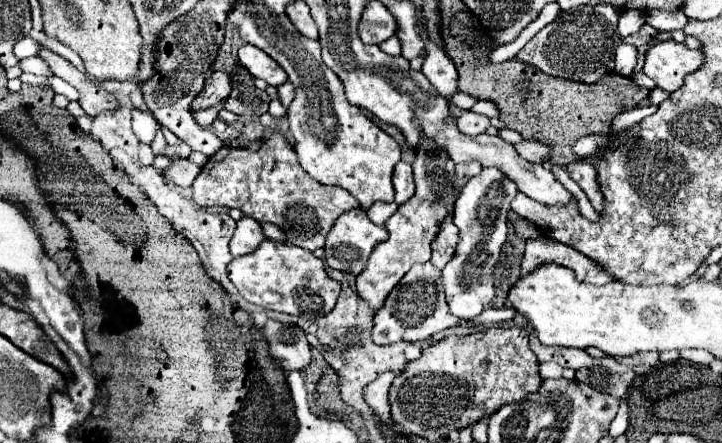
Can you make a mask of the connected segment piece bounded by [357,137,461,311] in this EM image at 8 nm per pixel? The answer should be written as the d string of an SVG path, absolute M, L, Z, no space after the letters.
M425 137L421 141L423 143L419 143L413 161L415 195L399 205L397 213L385 223L389 239L373 247L367 267L357 275L357 293L367 299L367 303L371 303L373 311L383 305L383 299L389 295L389 291L415 263L427 263L431 259L431 243L437 237L443 219L453 213L455 201L461 191L459 187L455 187L455 163L451 163L447 151L435 149L433 143Z

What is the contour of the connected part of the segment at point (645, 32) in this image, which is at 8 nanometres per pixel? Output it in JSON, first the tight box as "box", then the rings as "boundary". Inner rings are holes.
{"box":[623,23,657,47],"boundary":[[[645,23],[637,33],[623,37],[623,43],[629,43],[633,47],[641,47],[641,45],[649,45],[655,39],[655,35],[657,35],[657,29],[653,29],[651,25]]]}

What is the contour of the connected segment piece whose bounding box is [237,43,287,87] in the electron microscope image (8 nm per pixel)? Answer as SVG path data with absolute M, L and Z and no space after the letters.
M241 45L237 59L253 77L267 81L269 85L279 87L287 81L287 73L283 71L283 67L255 45Z

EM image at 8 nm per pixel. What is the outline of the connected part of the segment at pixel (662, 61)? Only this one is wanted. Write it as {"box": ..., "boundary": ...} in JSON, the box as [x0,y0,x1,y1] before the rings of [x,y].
{"box":[643,39,703,93],"boundary":[[[673,39],[655,43],[645,55],[643,73],[651,77],[659,89],[673,93],[683,85],[685,75],[693,73],[703,65],[703,53],[691,51],[685,43]]]}

